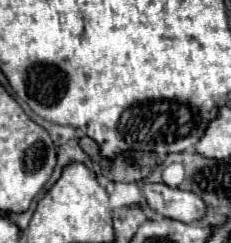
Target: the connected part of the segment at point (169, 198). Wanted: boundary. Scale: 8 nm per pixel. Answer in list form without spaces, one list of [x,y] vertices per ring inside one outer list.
[[[145,184],[141,194],[153,212],[179,222],[197,222],[203,218],[207,208],[193,192],[169,188],[167,184]]]

